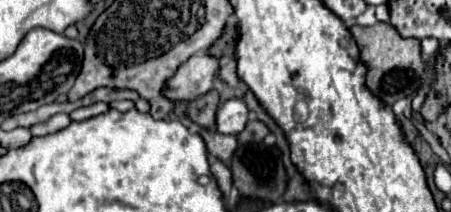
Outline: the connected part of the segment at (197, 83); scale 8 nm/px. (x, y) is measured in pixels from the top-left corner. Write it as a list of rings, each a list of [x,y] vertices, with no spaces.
[[[208,53],[192,55],[178,71],[166,81],[162,95],[170,101],[192,101],[212,89],[218,61]]]

